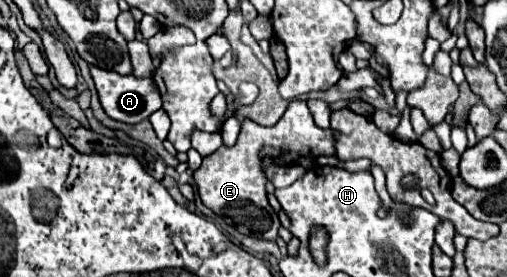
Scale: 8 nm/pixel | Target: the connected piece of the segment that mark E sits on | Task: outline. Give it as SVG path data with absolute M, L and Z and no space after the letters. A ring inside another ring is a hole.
M292 100L284 116L274 126L260 126L250 118L242 120L242 130L234 146L220 146L216 152L206 156L202 160L202 166L194 172L194 182L198 186L200 198L204 206L208 206L214 214L232 218L234 226L252 236L252 238L264 238L264 240L276 240L280 230L278 212L268 204L266 198L266 174L262 168L260 150L266 146L276 148L280 154L276 156L276 162L280 166L298 162L300 156L332 156L336 154L336 130L332 128L320 128L316 126L310 108L304 100Z

